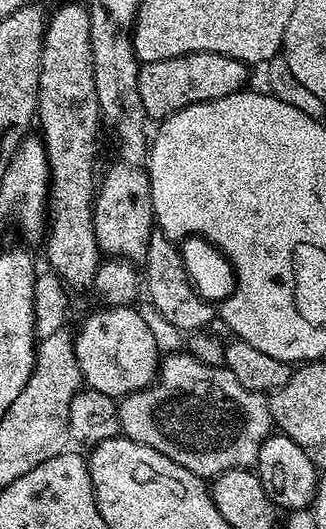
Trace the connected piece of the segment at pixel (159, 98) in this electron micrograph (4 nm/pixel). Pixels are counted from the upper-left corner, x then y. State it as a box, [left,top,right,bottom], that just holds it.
[138,53,247,121]

